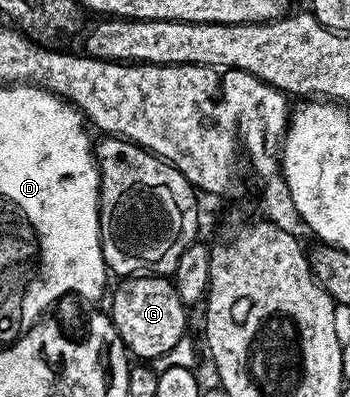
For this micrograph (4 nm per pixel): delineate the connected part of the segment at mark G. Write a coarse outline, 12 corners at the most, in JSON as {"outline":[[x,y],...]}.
{"outline":[[170,277],[117,282],[108,316],[138,359],[170,353],[188,306]]}

